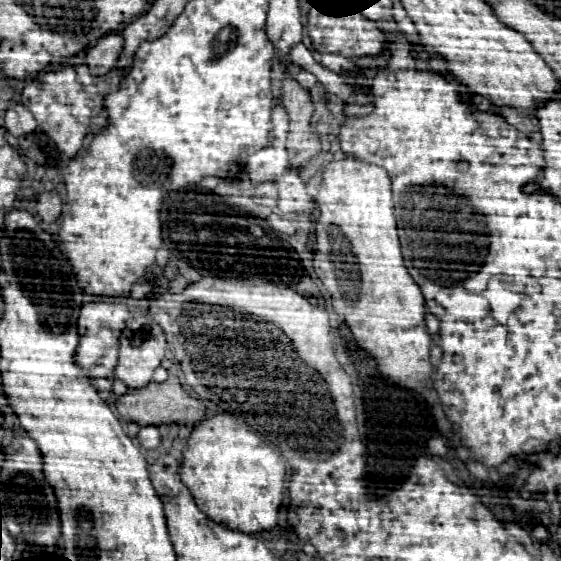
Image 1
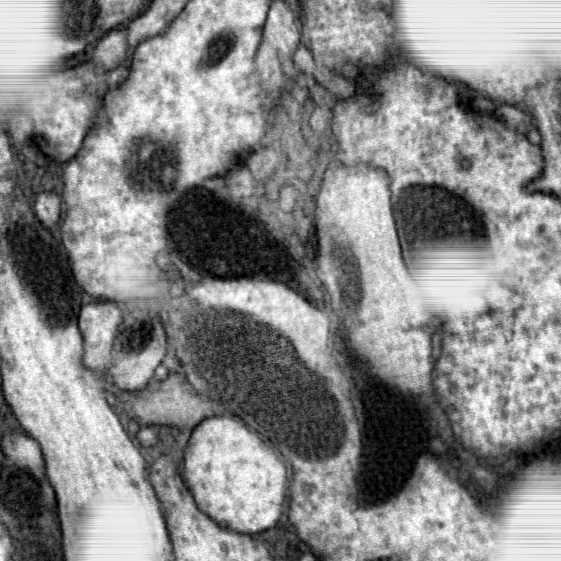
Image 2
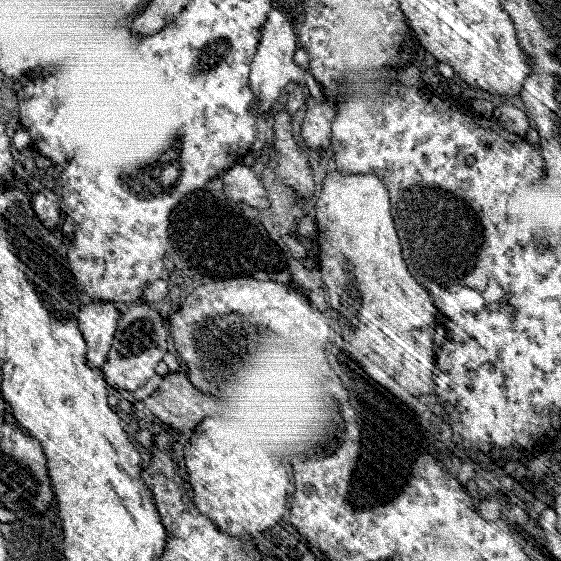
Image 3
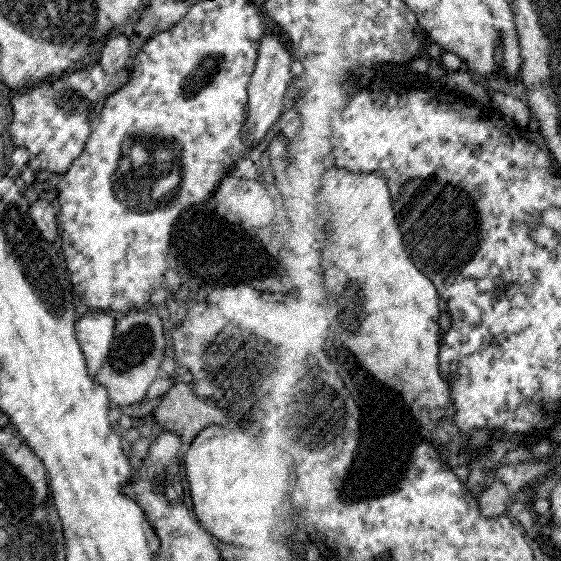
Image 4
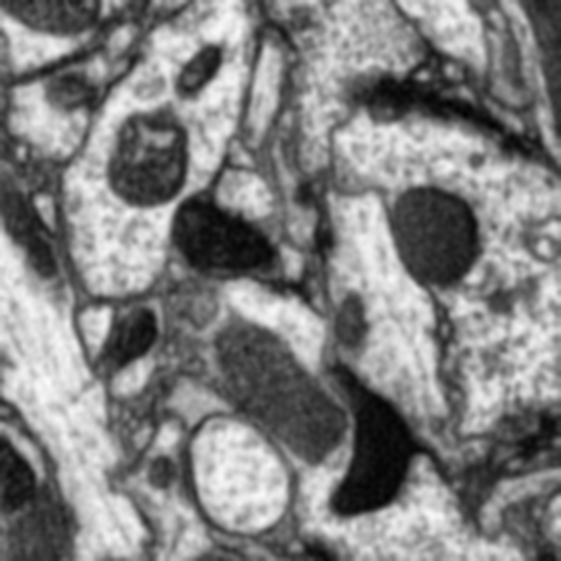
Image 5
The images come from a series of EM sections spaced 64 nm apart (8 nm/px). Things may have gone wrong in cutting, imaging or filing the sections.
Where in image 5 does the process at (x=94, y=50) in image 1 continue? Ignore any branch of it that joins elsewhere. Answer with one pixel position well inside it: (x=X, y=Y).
(x=122, y=38)

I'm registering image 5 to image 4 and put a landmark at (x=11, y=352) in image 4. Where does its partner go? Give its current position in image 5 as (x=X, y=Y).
(x=13, y=342)

